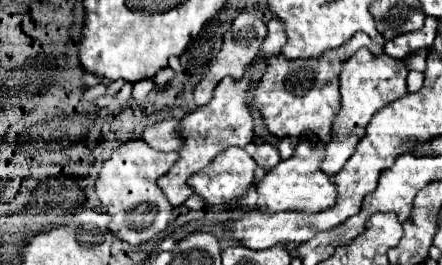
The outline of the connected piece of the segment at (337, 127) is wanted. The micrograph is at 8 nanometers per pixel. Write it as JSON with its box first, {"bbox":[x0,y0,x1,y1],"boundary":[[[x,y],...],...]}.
{"bbox":[321,48,409,176],"boundary":[[[361,48],[349,60],[343,62],[343,68],[339,72],[341,108],[331,126],[333,140],[325,144],[325,158],[321,164],[323,172],[327,172],[331,176],[343,168],[343,164],[351,158],[357,142],[363,138],[365,122],[371,120],[371,114],[375,114],[379,108],[387,106],[389,102],[395,102],[397,98],[401,98],[409,92],[405,78],[407,78],[405,64],[397,58],[387,56],[385,52],[375,56],[367,48]]]}

